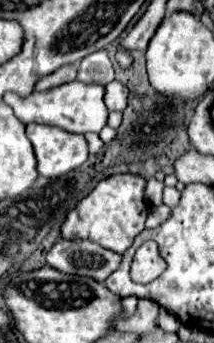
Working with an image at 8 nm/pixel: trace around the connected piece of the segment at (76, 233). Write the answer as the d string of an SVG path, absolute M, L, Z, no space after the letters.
M118 173L108 179L102 179L96 189L86 195L66 217L62 225L64 239L90 239L104 249L124 253L136 239L136 235L144 229L144 221L148 217L148 205L144 201L146 179L142 175Z

